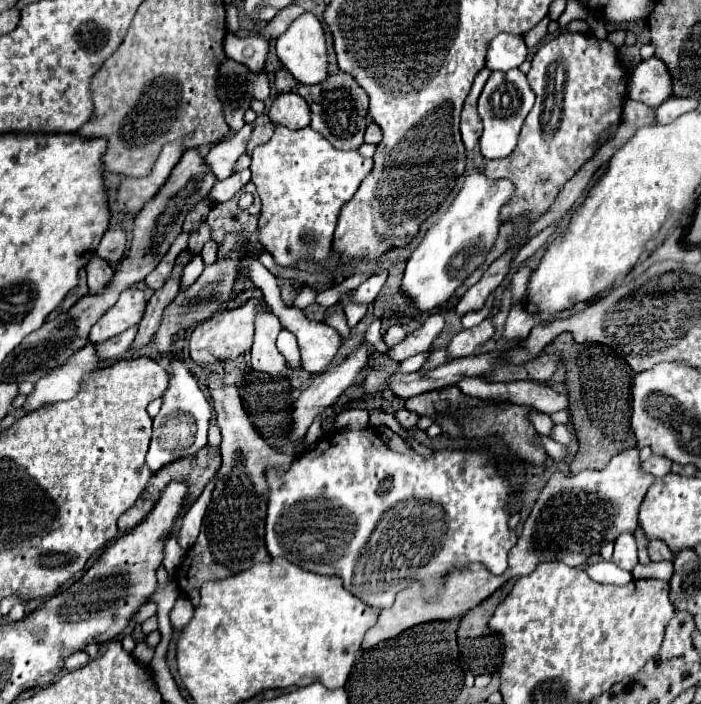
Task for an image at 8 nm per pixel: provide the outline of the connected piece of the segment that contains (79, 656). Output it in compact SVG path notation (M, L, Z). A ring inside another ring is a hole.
M73 653L71 657L67 657L65 661L65 671L75 671L81 665L87 665L91 661L91 657L87 653Z

